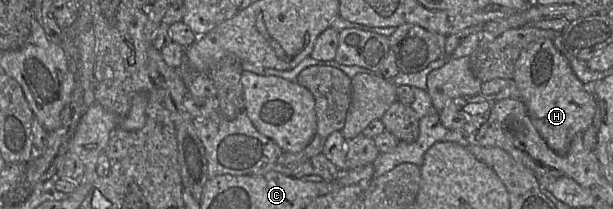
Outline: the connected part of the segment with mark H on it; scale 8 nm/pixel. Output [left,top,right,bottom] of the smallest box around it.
[513,39,596,155]

